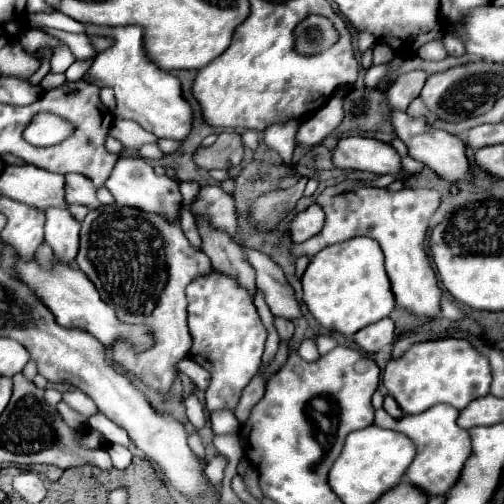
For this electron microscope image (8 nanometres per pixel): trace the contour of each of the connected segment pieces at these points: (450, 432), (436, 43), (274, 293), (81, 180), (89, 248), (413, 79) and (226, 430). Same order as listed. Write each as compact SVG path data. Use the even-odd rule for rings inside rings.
M435 404L435 408L431 408L431 410L425 410L425 412L413 414L413 416L405 414L399 420L391 418L383 408L375 412L377 426L389 428L389 430L395 430L401 434L409 434L409 438L415 442L417 456L415 456L413 464L409 466L403 480L425 490L429 496L447 494L459 480L459 474L461 474L467 458L471 456L471 436L467 430L457 426L457 416L459 416L459 410L455 410L449 404Z
M431 40L431 42L423 44L423 46L417 50L417 56L425 58L425 60L443 60L443 58L447 56L445 46L443 46L443 40Z
M243 248L245 254L247 254L247 260L253 264L253 268L257 270L257 288L261 288L265 292L265 300L271 308L271 312L275 316L283 316L283 318L289 318L289 320L295 320L295 318L301 318L301 308L299 308L299 302L295 298L295 292L291 288L291 284L287 282L283 270L279 264L275 264L267 254L263 252L257 252L257 250L247 250Z
M65 174L65 200L67 204L83 204L87 208L99 206L91 178L83 174Z
M115 204L89 210L81 222L77 266L91 278L103 302L107 302L117 318L125 324L143 324L153 332L153 346L143 352L131 350L123 340L113 344L113 360L133 372L149 388L169 392L177 368L175 362L189 356L191 338L187 330L185 286L191 278L211 270L207 256L195 250L185 238L179 218L167 222L159 214L115 214ZM159 220L159 222L145 222Z
M413 70L413 72L401 74L385 94L387 106L397 106L399 110L407 110L411 100L415 100L421 94L425 80L427 80L427 72L423 72L423 70Z
M215 410L211 412L211 424L215 434L233 434L237 432L237 420L231 410Z

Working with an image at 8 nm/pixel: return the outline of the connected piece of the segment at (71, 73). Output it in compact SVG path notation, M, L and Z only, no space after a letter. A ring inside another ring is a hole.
M85 60L85 62L73 62L69 68L67 68L67 72L65 72L65 76L67 76L67 80L81 80L83 78L83 74L89 70L89 66L91 66L91 60Z

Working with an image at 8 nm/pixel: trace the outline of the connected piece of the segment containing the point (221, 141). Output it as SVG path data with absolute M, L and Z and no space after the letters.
M221 132L213 146L199 148L195 152L195 162L205 170L213 170L213 168L229 170L241 164L243 150L245 148L239 132Z

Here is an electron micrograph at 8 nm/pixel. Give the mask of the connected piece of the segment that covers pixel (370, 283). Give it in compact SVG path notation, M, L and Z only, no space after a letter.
M355 236L343 244L323 248L309 262L301 282L303 302L317 322L345 336L353 336L367 324L387 318L395 308L395 296L383 266L383 252L379 244L367 236Z

